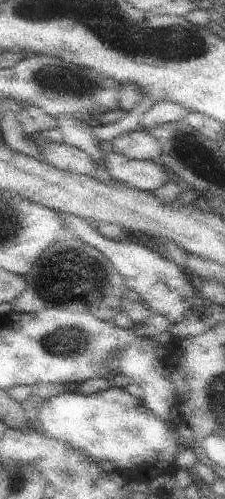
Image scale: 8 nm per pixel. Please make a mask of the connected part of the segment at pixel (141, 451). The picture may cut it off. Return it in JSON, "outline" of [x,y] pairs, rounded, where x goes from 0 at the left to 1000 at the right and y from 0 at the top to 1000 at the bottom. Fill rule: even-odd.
{"outline":[[[493,776],[400,792],[298,784],[213,798],[156,830],[164,852],[253,882],[302,886],[404,918],[493,922],[511,938],[573,964],[649,966],[707,950],[756,948],[782,926],[787,908],[809,896],[840,894],[818,884],[778,850],[707,838],[640,806],[600,798],[556,778]]]}

